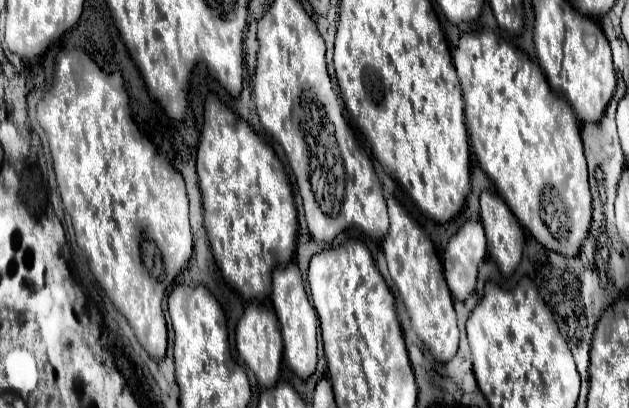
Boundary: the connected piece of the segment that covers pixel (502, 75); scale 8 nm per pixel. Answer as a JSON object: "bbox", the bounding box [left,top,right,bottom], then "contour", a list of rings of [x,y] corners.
{"bbox":[452,29,592,257],"contour":[[[492,29],[464,33],[452,53],[452,59],[462,85],[466,127],[478,165],[492,179],[498,195],[506,201],[518,223],[524,225],[524,229],[528,229],[540,245],[550,251],[560,249],[556,253],[564,257],[576,257],[590,229],[592,197],[580,127],[570,105],[548,87],[542,69],[534,65],[528,55],[508,45]]]}

